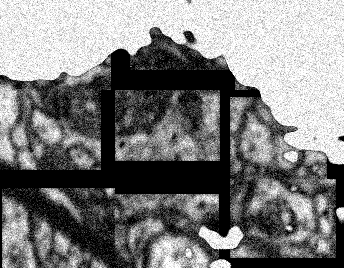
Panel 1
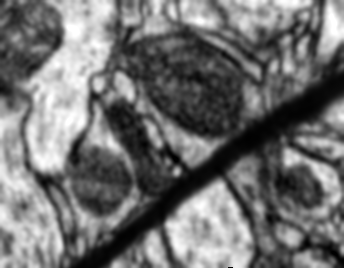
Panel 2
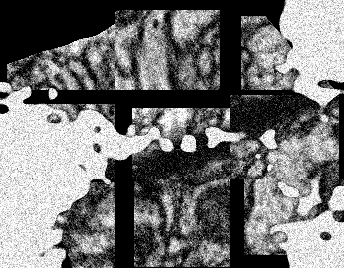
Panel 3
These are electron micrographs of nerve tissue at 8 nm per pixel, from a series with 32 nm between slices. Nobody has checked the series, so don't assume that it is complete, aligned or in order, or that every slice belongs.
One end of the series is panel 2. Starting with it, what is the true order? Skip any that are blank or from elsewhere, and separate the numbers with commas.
2, 3, 1

